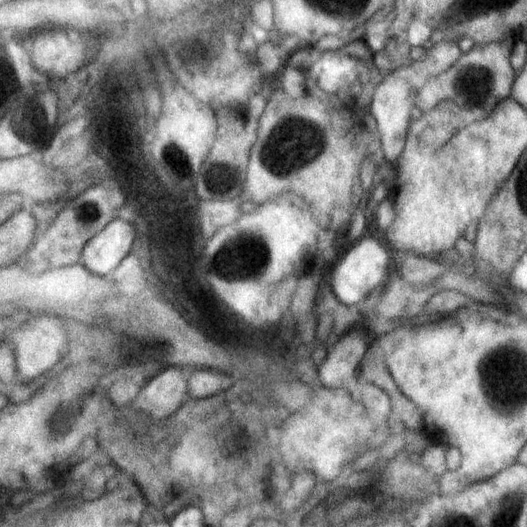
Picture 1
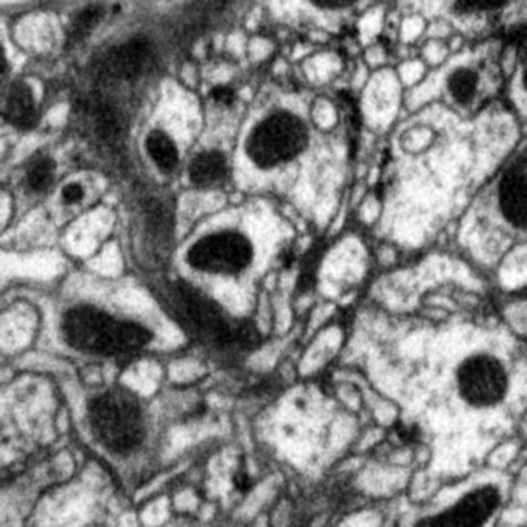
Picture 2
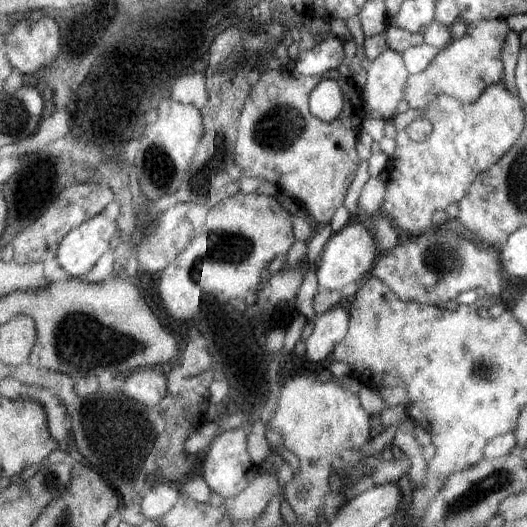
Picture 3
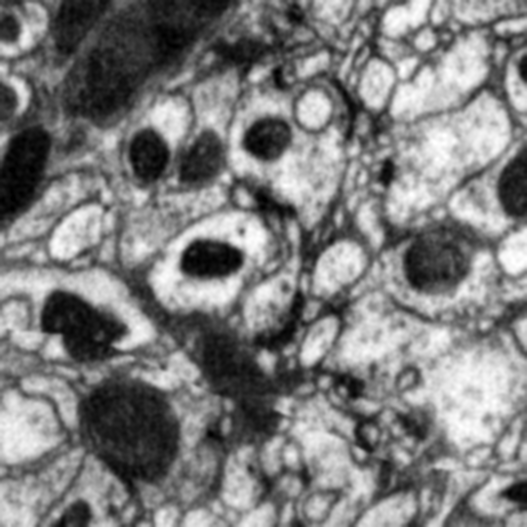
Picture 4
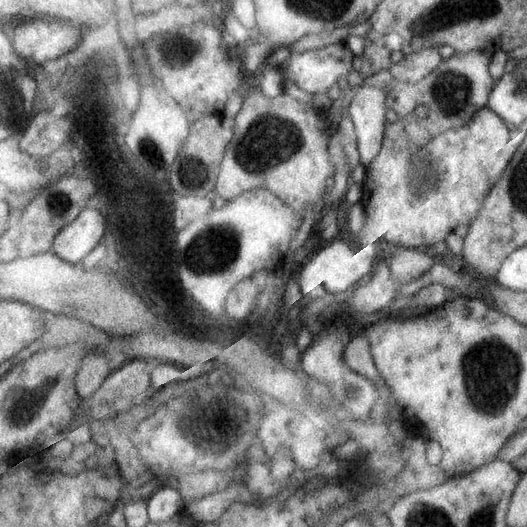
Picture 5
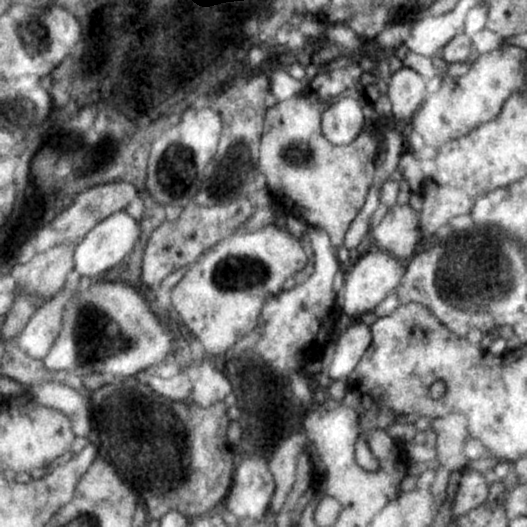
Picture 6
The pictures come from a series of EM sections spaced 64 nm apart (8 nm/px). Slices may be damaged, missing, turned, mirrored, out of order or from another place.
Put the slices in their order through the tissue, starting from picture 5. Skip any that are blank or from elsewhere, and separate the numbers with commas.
5, 1, 2, 3, 4, 6

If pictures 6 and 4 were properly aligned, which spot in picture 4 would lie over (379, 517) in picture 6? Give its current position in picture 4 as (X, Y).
(373, 508)

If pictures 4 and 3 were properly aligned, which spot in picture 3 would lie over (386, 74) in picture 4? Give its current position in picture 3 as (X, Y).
(398, 65)

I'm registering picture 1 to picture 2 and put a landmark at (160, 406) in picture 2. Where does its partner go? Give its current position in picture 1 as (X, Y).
(188, 419)

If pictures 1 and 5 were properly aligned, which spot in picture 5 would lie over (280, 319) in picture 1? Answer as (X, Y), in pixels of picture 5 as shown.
(247, 317)

